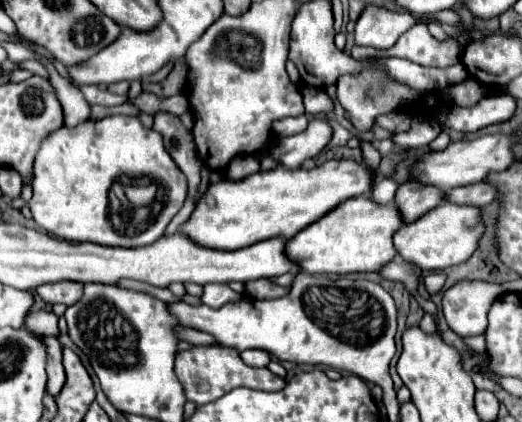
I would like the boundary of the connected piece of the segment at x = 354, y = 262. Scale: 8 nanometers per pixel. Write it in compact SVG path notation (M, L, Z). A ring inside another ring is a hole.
M354 197L338 205L316 223L302 229L286 245L286 253L302 265L304 273L362 273L380 271L386 263L396 257L396 247L392 243L394 233L404 225L402 215L396 205L378 205L370 197Z

